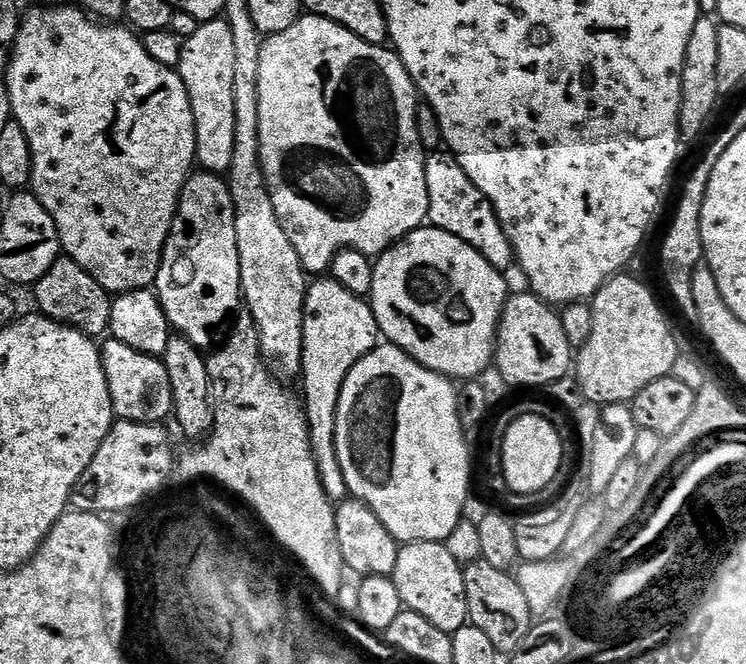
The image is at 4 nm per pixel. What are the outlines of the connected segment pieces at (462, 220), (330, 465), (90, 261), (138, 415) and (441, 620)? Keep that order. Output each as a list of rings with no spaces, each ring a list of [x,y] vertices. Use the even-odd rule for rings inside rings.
[[[436,152],[433,156],[431,153],[424,161],[426,186],[430,194],[427,223],[433,228],[446,230],[454,234],[454,238],[462,238],[462,242],[474,246],[474,250],[478,250],[478,254],[482,254],[486,262],[490,262],[490,266],[508,270],[508,267],[513,267],[514,253],[512,244],[500,225],[500,219],[496,216],[494,206],[484,197],[482,190],[478,190],[478,186],[470,182],[455,155],[444,152]]]
[[[324,276],[309,283],[307,299],[304,302],[303,362],[300,378],[304,382],[302,404],[308,424],[308,441],[319,478],[329,500],[340,503],[347,499],[348,491],[341,464],[337,458],[336,416],[338,398],[346,386],[349,370],[377,347],[381,330],[371,305],[363,298],[350,294],[345,287]]]
[[[38,6],[38,8],[32,8],[32,9],[30,9],[30,10],[29,10],[29,12],[28,12],[28,13],[26,13],[26,14],[25,14],[25,16],[24,16],[24,13],[23,13],[23,16],[22,16],[22,19],[21,19],[21,20],[20,20],[20,29],[19,29],[19,30],[18,30],[18,32],[17,32],[17,34],[16,34],[16,40],[15,40],[15,42],[14,42],[14,43],[12,43],[12,51],[11,51],[11,53],[10,53],[10,55],[9,55],[9,58],[8,58],[8,71],[7,71],[7,73],[6,73],[6,79],[8,79],[8,81],[6,81],[6,87],[7,87],[7,90],[8,90],[8,107],[9,107],[9,109],[10,109],[10,112],[11,112],[11,115],[12,115],[12,116],[13,116],[13,117],[14,117],[14,120],[15,120],[15,123],[18,123],[18,124],[20,124],[20,125],[21,125],[21,126],[22,126],[22,130],[23,130],[23,131],[24,131],[24,133],[25,133],[25,134],[26,134],[26,138],[27,138],[27,139],[28,139],[28,141],[29,141],[29,142],[30,142],[30,150],[31,150],[31,178],[30,178],[30,180],[29,180],[29,185],[30,185],[30,190],[31,190],[31,191],[32,191],[32,192],[33,192],[33,193],[34,193],[34,194],[35,194],[35,196],[36,196],[36,197],[38,197],[38,198],[39,198],[39,200],[40,200],[40,201],[42,201],[42,203],[43,203],[43,204],[44,204],[44,205],[45,205],[45,206],[46,206],[46,210],[47,210],[47,211],[48,211],[48,213],[49,213],[49,214],[50,214],[50,218],[54,218],[54,222],[55,222],[55,223],[56,223],[56,229],[57,229],[57,230],[58,230],[58,234],[59,234],[59,235],[60,235],[60,246],[61,246],[61,249],[62,249],[62,250],[63,250],[63,251],[64,251],[64,252],[65,252],[65,253],[66,253],[66,256],[67,256],[67,259],[70,259],[70,260],[73,260],[73,261],[74,261],[74,262],[78,262],[78,266],[82,266],[82,267],[83,267],[83,268],[85,268],[85,269],[86,269],[86,270],[87,270],[87,272],[88,272],[88,273],[90,273],[90,275],[92,275],[92,276],[93,276],[93,278],[94,278],[94,279],[96,279],[96,280],[97,280],[97,282],[99,282],[99,284],[101,284],[101,285],[102,285],[102,287],[103,287],[103,288],[104,288],[104,289],[106,289],[106,291],[108,291],[108,293],[110,293],[110,294],[119,294],[119,293],[122,293],[122,292],[133,292],[133,291],[134,291],[134,290],[138,290],[138,289],[139,289],[139,288],[148,288],[148,287],[149,287],[149,286],[152,286],[152,285],[155,285],[155,282],[156,282],[156,275],[157,275],[157,274],[158,274],[158,270],[159,270],[159,269],[160,269],[160,260],[161,260],[161,258],[163,258],[163,257],[164,257],[164,243],[166,243],[166,242],[167,242],[167,241],[168,241],[168,233],[169,233],[169,232],[171,232],[171,230],[172,230],[172,219],[173,219],[173,218],[174,218],[174,217],[176,217],[176,207],[177,207],[177,206],[178,206],[178,202],[179,202],[179,201],[180,201],[180,191],[182,191],[182,190],[183,190],[183,188],[184,188],[184,183],[186,183],[186,181],[188,181],[188,177],[189,177],[189,175],[190,175],[190,173],[191,173],[191,172],[192,172],[192,171],[193,171],[193,168],[194,168],[194,165],[195,165],[195,164],[196,164],[196,163],[197,163],[197,158],[196,158],[196,123],[195,123],[195,122],[194,122],[194,114],[193,114],[193,113],[192,113],[192,107],[191,107],[191,106],[190,106],[190,98],[189,98],[189,97],[188,97],[188,91],[187,91],[187,90],[186,90],[186,86],[185,86],[185,85],[184,85],[184,83],[183,83],[183,82],[182,82],[182,78],[181,78],[181,77],[180,77],[180,74],[179,74],[179,71],[176,71],[176,70],[173,70],[173,69],[171,69],[171,68],[164,68],[164,67],[162,67],[162,65],[161,65],[161,64],[159,64],[159,63],[158,63],[158,62],[154,62],[154,58],[150,58],[150,54],[146,54],[146,50],[145,50],[145,49],[144,49],[144,42],[143,42],[143,39],[141,39],[141,37],[140,37],[140,36],[139,36],[139,35],[137,35],[137,33],[136,33],[136,32],[135,32],[135,31],[133,31],[133,29],[132,29],[132,28],[131,28],[131,27],[128,27],[128,26],[123,26],[123,27],[124,27],[124,28],[118,28],[118,27],[122,27],[122,26],[117,26],[117,25],[116,25],[116,24],[115,24],[115,23],[112,23],[112,22],[97,22],[97,21],[96,21],[96,20],[95,20],[95,19],[93,19],[93,17],[92,17],[92,16],[91,16],[91,15],[89,15],[89,14],[88,14],[88,12],[86,12],[86,11],[83,11],[83,10],[81,10],[81,9],[80,9],[80,8],[79,8],[79,7],[76,7],[76,6],[74,6],[74,8],[70,8],[70,6],[63,6],[63,7],[45,7],[45,6]]]
[[[108,338],[103,341],[100,357],[110,386],[112,411],[121,421],[159,425],[173,415],[172,387],[163,359],[130,350],[122,342]]]
[[[443,543],[404,544],[397,554],[394,579],[403,607],[407,611],[422,614],[422,618],[434,622],[438,630],[449,634],[469,623],[463,576],[464,568],[450,562]]]

